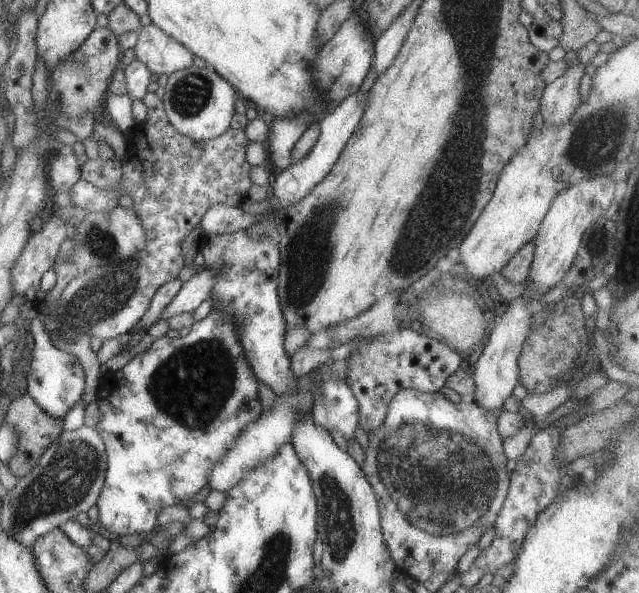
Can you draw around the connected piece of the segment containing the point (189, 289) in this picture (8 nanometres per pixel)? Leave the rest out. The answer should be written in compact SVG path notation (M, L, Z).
M203 266L199 274L194 274L189 282L183 284L177 297L163 310L160 320L172 318L175 314L193 313L209 298L213 282L215 274Z

